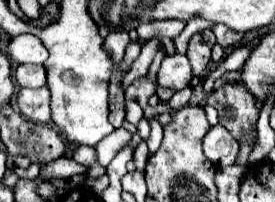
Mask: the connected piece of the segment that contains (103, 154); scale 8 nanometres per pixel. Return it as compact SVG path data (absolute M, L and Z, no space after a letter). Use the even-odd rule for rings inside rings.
M120 127L112 135L108 135L102 143L98 143L98 163L106 167L114 159L118 147L124 147L124 141L128 141L130 137L132 135L124 127Z

